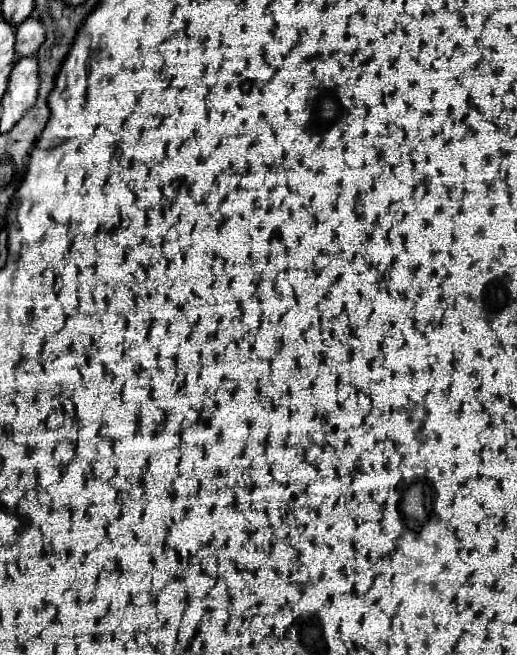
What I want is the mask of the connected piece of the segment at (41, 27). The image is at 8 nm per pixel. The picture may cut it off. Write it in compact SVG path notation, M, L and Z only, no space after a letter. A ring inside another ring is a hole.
M29 16L25 22L17 26L17 56L25 58L39 50L45 42L45 24L37 16Z

